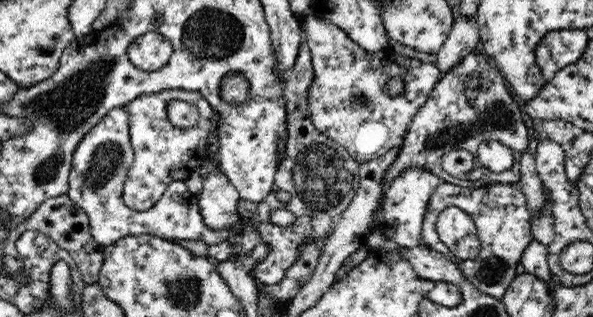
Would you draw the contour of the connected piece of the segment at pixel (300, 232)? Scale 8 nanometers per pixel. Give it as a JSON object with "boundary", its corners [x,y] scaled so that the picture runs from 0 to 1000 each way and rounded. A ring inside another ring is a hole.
{"boundary":[[[514,107],[497,199],[489,211],[491,224],[481,230],[481,274],[477,300],[482,341],[482,461],[479,492],[469,514],[462,580],[454,615],[435,640],[437,710],[435,726],[440,754],[452,773],[450,804],[432,830],[427,852],[427,877],[433,890],[449,899],[467,899],[481,874],[482,849],[487,849],[504,811],[503,782],[514,763],[526,763],[535,751],[551,744],[551,726],[558,710],[558,688],[585,659],[599,599],[605,584],[605,511],[592,495],[592,486],[577,457],[545,426],[526,391],[519,356],[519,281],[528,262],[528,208],[523,155],[518,145]],[[467,603],[487,609],[487,634],[476,637],[467,628]],[[460,666],[489,666],[497,681],[494,710],[474,713],[457,703],[455,685]]]}

